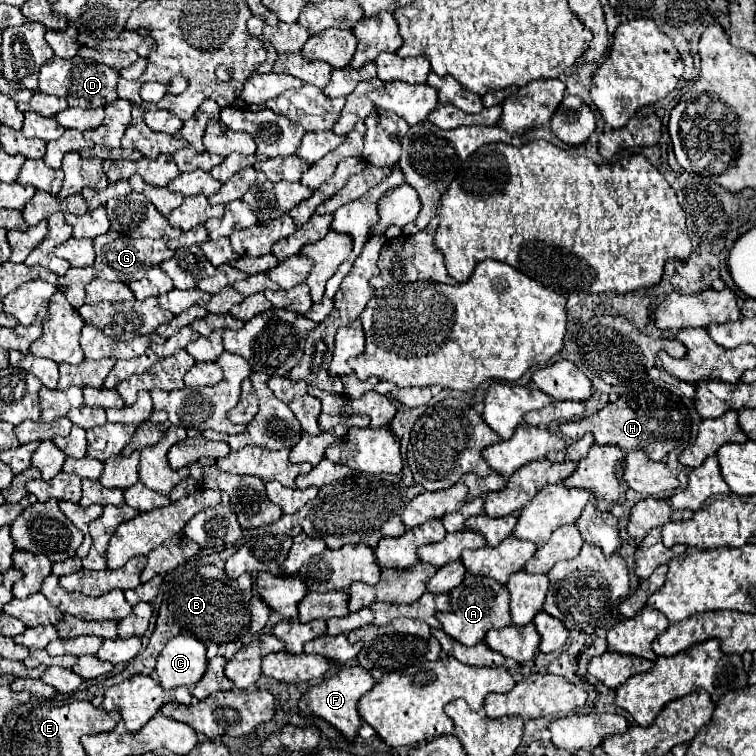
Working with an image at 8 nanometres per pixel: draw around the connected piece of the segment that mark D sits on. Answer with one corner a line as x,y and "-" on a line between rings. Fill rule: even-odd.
54,56
40,68
38,90
44,94
54,94
54,96
66,98
68,104
76,106
76,108
100,108
100,106
108,106
114,100
118,100
118,94
116,94
118,78
120,78
118,72
114,72
112,68
106,68
104,64
98,64
94,60
86,60
82,56
74,56
70,60

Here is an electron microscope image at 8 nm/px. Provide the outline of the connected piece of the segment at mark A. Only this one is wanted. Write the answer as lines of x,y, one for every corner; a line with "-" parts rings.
466,576
460,586
448,592
452,612
440,612
438,620
442,624
442,630
458,640
464,646
474,646
478,644
484,634
492,628
504,628
510,624
510,594
508,588
498,584
492,578
482,578
482,576

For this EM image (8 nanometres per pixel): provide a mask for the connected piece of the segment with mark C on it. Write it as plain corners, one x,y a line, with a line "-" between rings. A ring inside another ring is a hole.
190,634
174,636
166,642
156,662
156,674
162,688
196,684
206,670
206,646

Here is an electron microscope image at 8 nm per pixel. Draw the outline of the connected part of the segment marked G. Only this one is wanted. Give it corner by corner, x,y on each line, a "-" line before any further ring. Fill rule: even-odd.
108,230
106,234
94,238
94,248
96,248
94,268
100,272
100,278
110,282
124,282
124,284
140,280
142,276
146,276
148,268
174,256
174,250
166,248
166,240
130,238
130,236
122,236
116,230

